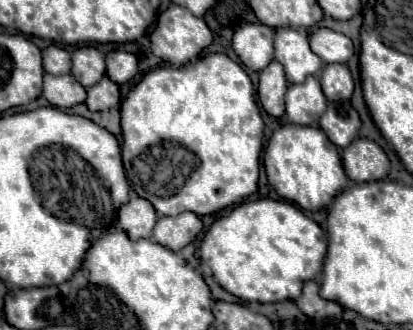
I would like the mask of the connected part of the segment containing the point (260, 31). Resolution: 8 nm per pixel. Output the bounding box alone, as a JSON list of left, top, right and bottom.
[233,23,275,71]

